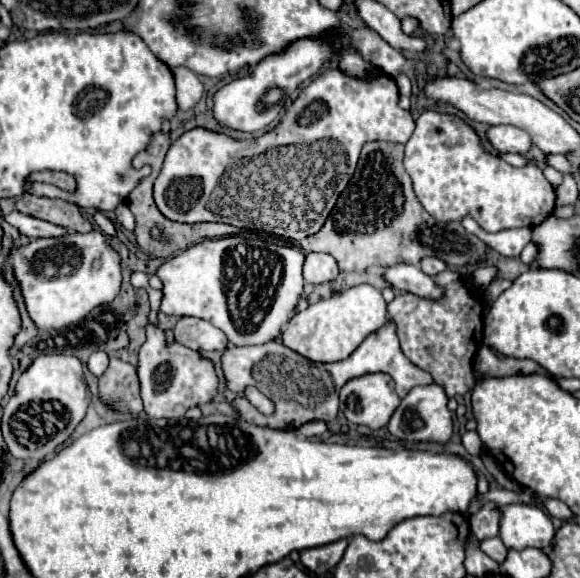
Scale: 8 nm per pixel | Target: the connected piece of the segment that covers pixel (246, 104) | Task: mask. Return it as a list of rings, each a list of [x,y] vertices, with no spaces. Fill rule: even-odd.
[[[310,38],[306,40],[300,40],[300,42],[294,42],[292,46],[288,46],[288,50],[284,54],[274,54],[274,56],[268,56],[264,58],[252,74],[244,76],[244,78],[238,78],[238,80],[232,80],[230,84],[222,86],[216,94],[214,94],[214,106],[212,106],[212,114],[216,118],[216,122],[220,126],[226,126],[226,128],[232,128],[232,130],[238,130],[238,132],[258,132],[262,128],[266,128],[272,120],[276,120],[276,116],[280,114],[284,102],[288,100],[288,96],[298,88],[300,82],[308,80],[310,76],[318,74],[322,64],[326,60],[338,60],[338,66],[340,70],[344,70],[346,74],[352,74],[352,76],[358,76],[358,78],[370,78],[374,74],[378,74],[374,70],[372,64],[364,62],[358,54],[352,54],[350,50],[332,50],[332,46],[324,46],[324,42],[312,42]],[[272,88],[278,88],[282,92],[280,100],[266,108],[266,110],[260,110],[260,102],[262,98],[268,94],[268,90]]]

